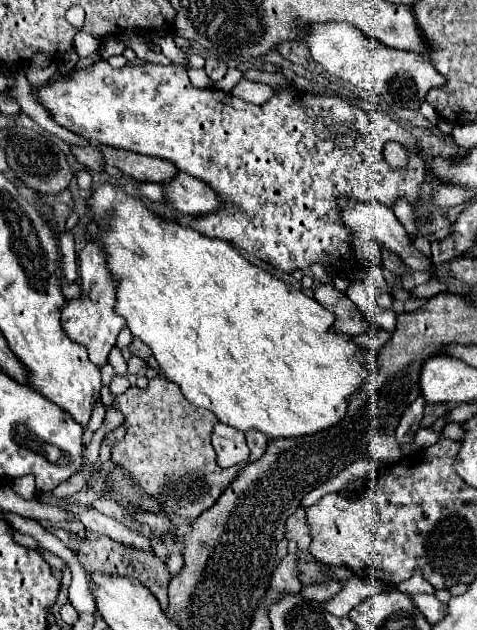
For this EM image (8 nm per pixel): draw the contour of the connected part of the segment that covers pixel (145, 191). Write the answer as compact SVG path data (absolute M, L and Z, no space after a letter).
M143 182L143 184L139 184L139 190L141 190L141 194L145 198L149 198L153 202L163 202L165 200L165 190L163 190L161 184L147 184L147 182Z

